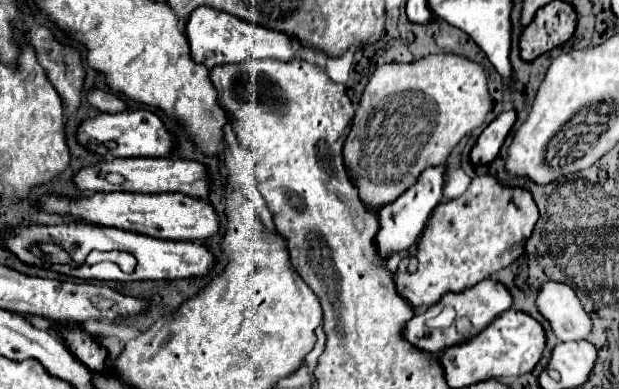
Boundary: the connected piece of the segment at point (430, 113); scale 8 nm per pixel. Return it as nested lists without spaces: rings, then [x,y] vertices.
[[[453,53],[427,55],[413,63],[385,63],[375,69],[361,105],[353,119],[353,129],[345,141],[345,163],[349,175],[361,191],[361,199],[373,207],[383,207],[407,191],[417,177],[431,165],[447,161],[453,147],[473,129],[485,123],[491,111],[491,95],[483,65]]]

